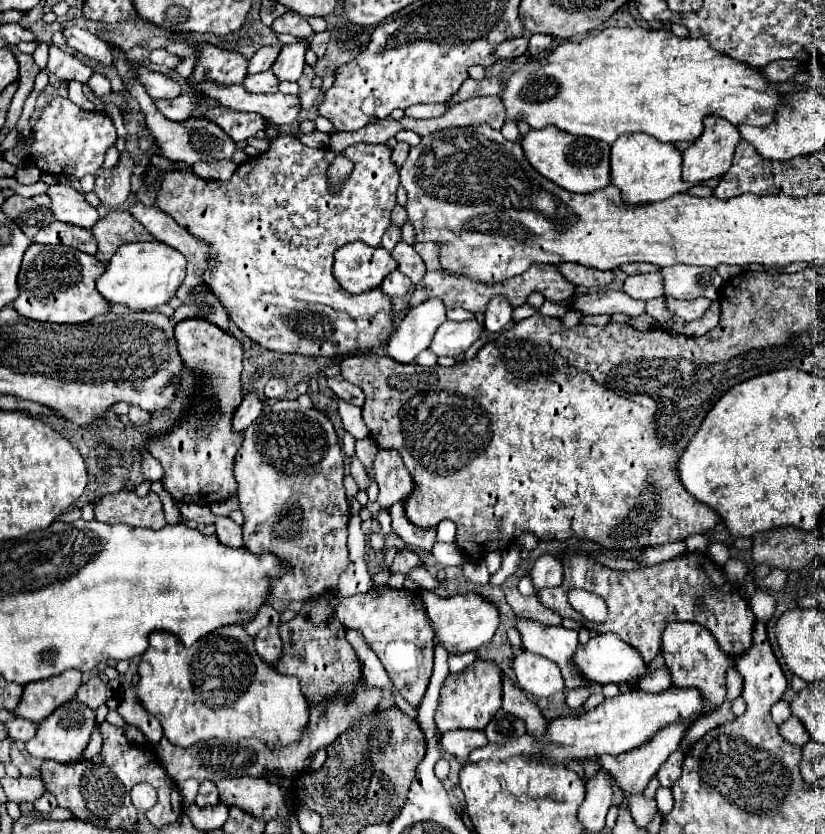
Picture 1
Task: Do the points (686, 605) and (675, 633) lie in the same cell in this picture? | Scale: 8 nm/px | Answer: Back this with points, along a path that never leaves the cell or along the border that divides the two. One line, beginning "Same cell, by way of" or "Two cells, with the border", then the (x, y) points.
Two cells, with the border (661, 650), (661, 637), (666, 626), (674, 622), (694, 621), (710, 630), (723, 653), (734, 658)

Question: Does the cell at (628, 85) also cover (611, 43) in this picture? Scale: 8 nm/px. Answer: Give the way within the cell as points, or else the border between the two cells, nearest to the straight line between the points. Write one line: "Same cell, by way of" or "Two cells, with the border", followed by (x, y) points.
Same cell, by way of (622, 63)

